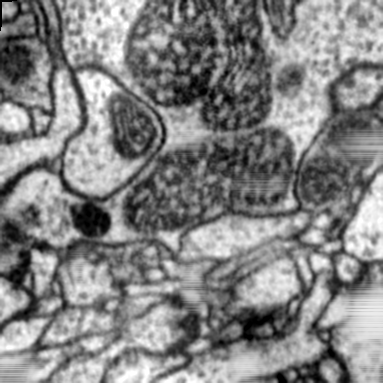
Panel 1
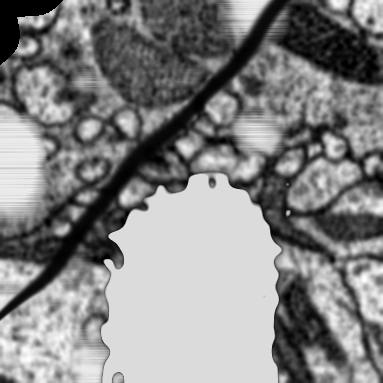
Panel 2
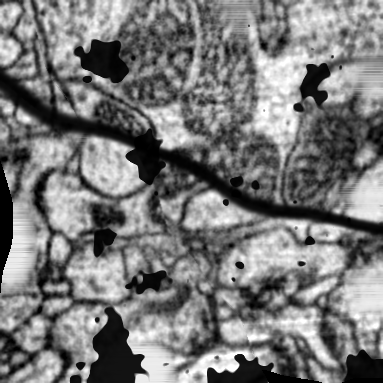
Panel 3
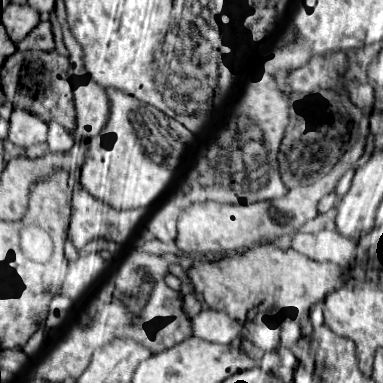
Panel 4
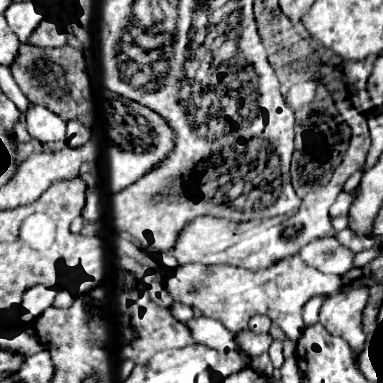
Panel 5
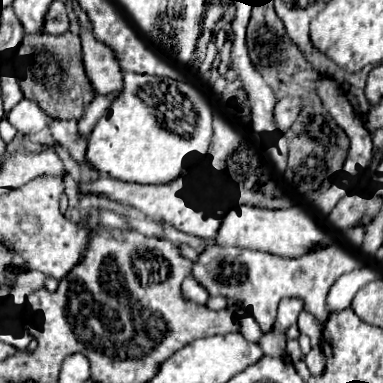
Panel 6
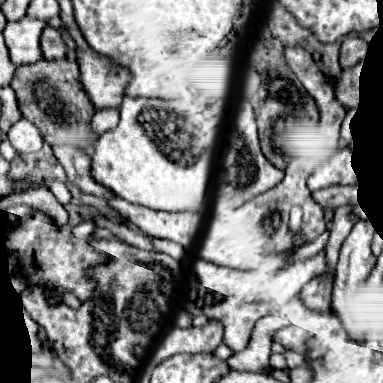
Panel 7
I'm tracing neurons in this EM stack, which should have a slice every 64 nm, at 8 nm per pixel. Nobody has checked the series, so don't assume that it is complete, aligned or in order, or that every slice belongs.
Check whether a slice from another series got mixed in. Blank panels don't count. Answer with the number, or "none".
2

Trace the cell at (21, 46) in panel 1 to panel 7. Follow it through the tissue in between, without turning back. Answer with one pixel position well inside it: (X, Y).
(51, 95)

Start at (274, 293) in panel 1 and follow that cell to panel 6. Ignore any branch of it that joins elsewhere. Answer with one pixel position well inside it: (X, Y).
(260, 281)

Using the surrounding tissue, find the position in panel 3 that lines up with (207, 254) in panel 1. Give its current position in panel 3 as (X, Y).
(205, 222)

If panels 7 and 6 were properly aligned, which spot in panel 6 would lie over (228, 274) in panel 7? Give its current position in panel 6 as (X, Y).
(272, 262)

